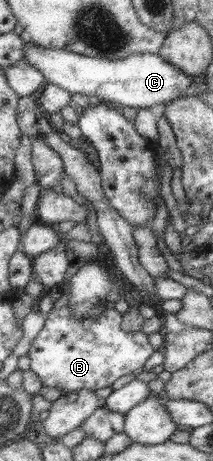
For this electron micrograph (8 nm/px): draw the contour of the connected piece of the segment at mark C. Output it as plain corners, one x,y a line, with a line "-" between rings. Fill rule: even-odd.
28,39
22,51
22,59
40,71
44,82
59,86
71,94
96,96
102,102
108,101
118,108
130,106
135,109
158,109
164,103
180,97
184,89
195,80
152,53
132,53
124,59
116,60
103,59
52,47
44,48

